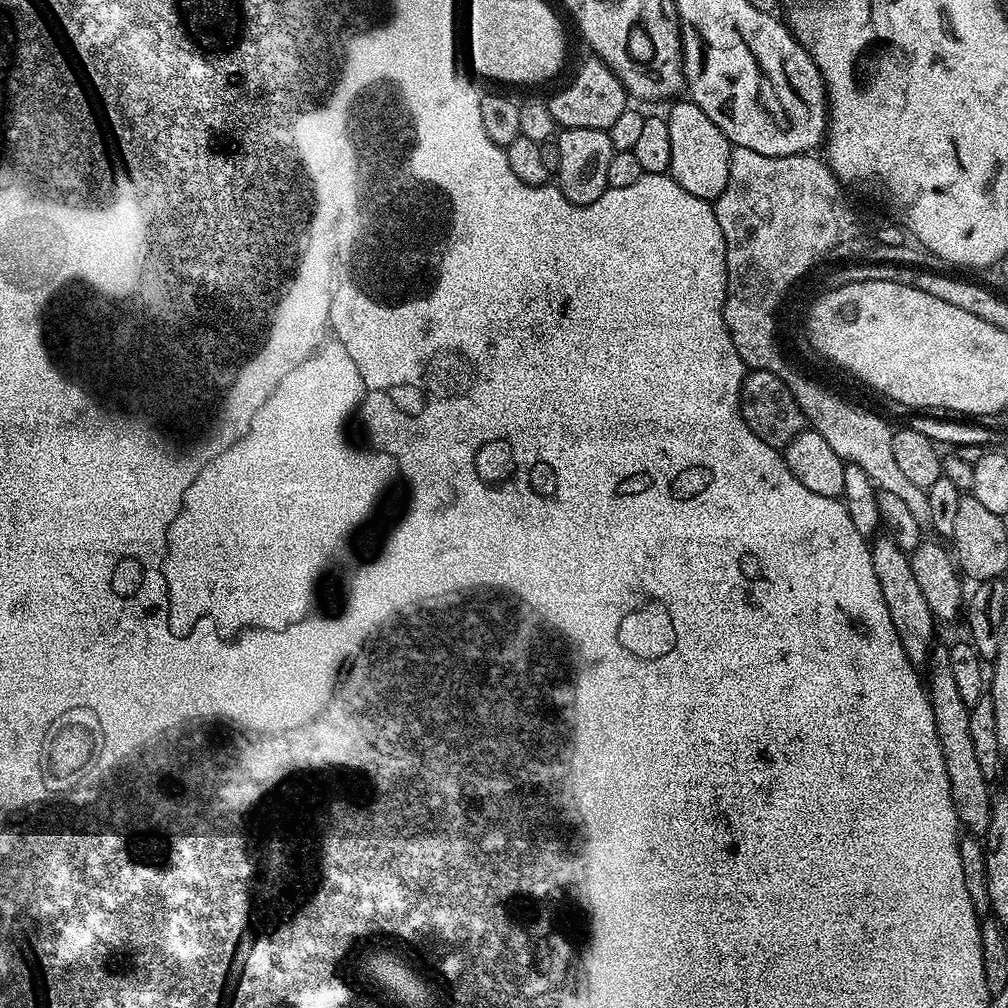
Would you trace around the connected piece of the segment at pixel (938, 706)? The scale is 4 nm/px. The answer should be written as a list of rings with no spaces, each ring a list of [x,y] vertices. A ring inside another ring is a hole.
[[[940,662],[933,666],[932,681],[929,679],[926,687],[928,699],[932,702],[938,742],[942,745],[946,774],[950,778],[950,790],[960,823],[969,833],[987,833],[992,813],[993,793],[988,792],[990,781],[985,778],[978,766],[978,757],[974,754],[974,741],[970,739],[970,714],[968,713],[970,706],[962,702],[962,694],[958,694],[958,685],[954,682],[954,674],[950,674],[950,666],[947,662]]]

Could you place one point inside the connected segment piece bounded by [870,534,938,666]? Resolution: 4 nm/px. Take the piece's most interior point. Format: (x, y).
(914, 621)

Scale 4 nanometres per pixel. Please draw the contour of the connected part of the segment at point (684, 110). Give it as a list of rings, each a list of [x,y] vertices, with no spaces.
[[[684,98],[681,104],[666,112],[670,130],[670,175],[690,194],[714,202],[726,190],[730,178],[730,158],[733,145],[726,134],[710,122],[710,118],[691,99]]]

